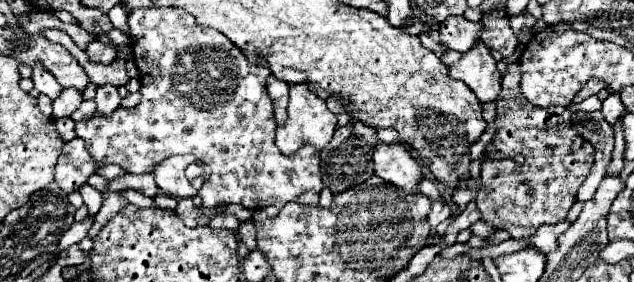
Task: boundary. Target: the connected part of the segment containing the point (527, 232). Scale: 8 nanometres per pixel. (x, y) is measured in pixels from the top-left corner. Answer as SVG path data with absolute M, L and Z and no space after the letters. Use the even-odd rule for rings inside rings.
M511 63L507 73L503 75L501 87L505 91L505 95L497 101L497 133L493 137L493 145L501 151L501 153L521 153L525 157L525 163L519 165L515 161L483 161L483 171L481 171L481 189L477 195L477 207L483 213L483 221L491 223L497 229L505 229L513 235L513 239L529 239L531 235L535 235L535 231L541 225L555 225L565 221L567 211L571 209L571 205L575 203L577 197L577 189L581 187L581 183L585 181L585 177L589 175L589 171L563 171L563 167L583 167L583 159L587 159L587 155L593 155L595 149L591 147L591 143L579 139L559 139L559 135L555 135L555 131L559 131L559 127L563 127L563 119L569 119L571 115L567 115L569 111L565 111L565 107L535 107L531 105L520 90L521 69L519 63ZM539 115L547 115L547 123L535 123L535 119L539 119Z

